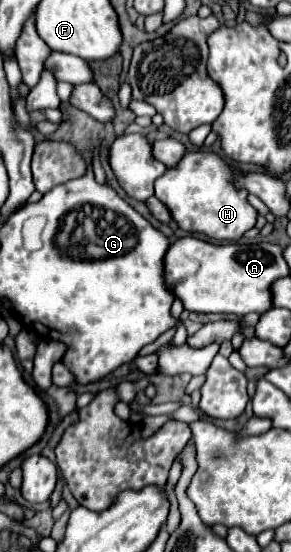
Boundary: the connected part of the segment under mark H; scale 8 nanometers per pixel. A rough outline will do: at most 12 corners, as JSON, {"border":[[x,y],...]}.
{"border":[[185,153],[155,183],[183,231],[237,241],[257,223],[241,173]]}

